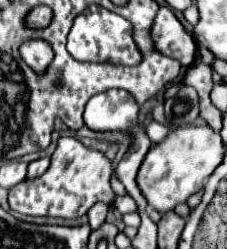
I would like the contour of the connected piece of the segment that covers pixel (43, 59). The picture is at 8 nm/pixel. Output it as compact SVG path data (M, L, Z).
M25 41L21 45L21 55L31 69L35 69L37 73L43 73L53 59L53 49L45 41Z

